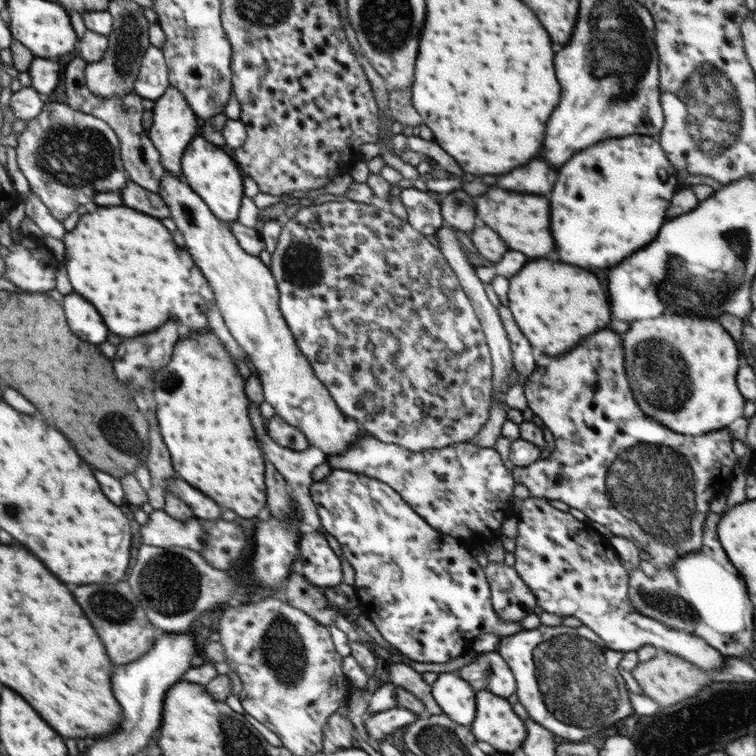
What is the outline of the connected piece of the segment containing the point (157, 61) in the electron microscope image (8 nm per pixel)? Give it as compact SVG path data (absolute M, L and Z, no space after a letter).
M150 45L141 60L139 73L134 84L134 92L142 99L155 102L170 87L168 78L169 68L163 52Z

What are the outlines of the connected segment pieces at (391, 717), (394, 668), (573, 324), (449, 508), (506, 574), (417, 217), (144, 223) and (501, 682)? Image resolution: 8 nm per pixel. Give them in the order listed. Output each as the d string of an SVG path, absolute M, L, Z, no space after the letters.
M395 707L384 712L365 715L365 719L367 734L382 742L386 734L406 728L409 724L416 722L419 717L411 710Z
M406 663L390 665L390 682L396 687L402 687L420 700L430 714L442 713L431 694L431 684L424 682L423 676Z
M534 260L528 262L512 280L508 289L508 308L535 352L560 356L574 348L582 336L602 330L610 322L610 304L598 278L582 268Z
M362 433L351 448L339 455L327 457L327 463L333 469L354 471L388 484L428 523L432 528L453 536L469 547L482 548L502 537L502 523L514 515L512 492L514 477L506 469L498 451L482 448L476 444L477 435L470 440L452 444L446 448L428 449L428 452L410 452L399 444L378 440L369 433Z
M489 563L485 576L491 591L494 612L508 623L522 621L537 606L536 596L520 579L516 570L505 563Z
M404 188L400 197L407 210L407 222L418 232L425 236L436 235L445 226L441 205L429 193Z
M98 206L94 212L80 216L80 222L74 230L68 231L63 243L66 244L66 272L74 292L88 296L88 300L100 308L100 316L108 320L108 328L112 328L114 334L134 338L160 328L172 318L192 333L211 331L206 313L216 303L212 287L194 264L190 253L174 244L170 232L160 224L160 220L126 206Z
M497 651L479 653L471 663L459 669L459 676L469 682L475 691L488 690L506 700L517 690L517 682L510 667Z

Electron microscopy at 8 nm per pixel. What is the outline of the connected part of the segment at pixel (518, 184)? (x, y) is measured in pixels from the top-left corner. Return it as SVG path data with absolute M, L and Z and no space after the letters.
M532 160L530 164L500 176L496 186L504 188L504 190L510 190L510 192L548 194L548 192L552 192L554 180L556 180L556 170L552 170L542 160Z

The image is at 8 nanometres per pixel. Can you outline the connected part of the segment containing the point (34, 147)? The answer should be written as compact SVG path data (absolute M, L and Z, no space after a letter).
M48 98L40 115L28 120L25 130L17 137L17 165L27 178L31 192L48 207L50 215L62 222L80 204L94 200L98 192L120 190L126 186L126 172L122 159L119 138L111 125L98 117L74 110L70 105Z

